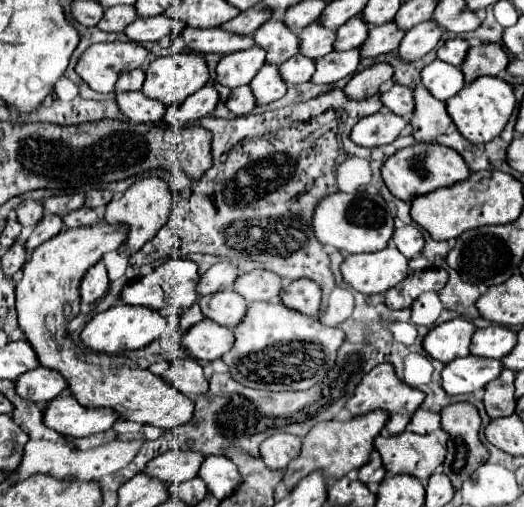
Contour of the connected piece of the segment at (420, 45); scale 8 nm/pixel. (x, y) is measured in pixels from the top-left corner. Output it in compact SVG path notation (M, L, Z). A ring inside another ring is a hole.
M426 21L426 23L412 27L410 31L406 31L404 39L400 41L398 57L406 63L422 59L428 51L432 51L436 47L440 35L442 35L442 29L438 29L438 25L434 25L434 21Z

